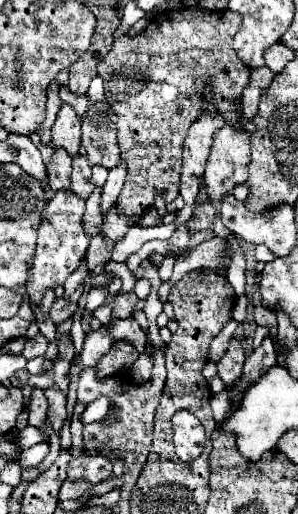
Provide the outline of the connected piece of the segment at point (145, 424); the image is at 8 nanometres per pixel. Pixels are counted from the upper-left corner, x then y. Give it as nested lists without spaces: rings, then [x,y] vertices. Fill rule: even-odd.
[[[87,368],[81,372],[79,378],[79,390],[77,390],[77,398],[81,402],[93,402],[99,394],[105,394],[111,398],[111,410],[115,412],[115,416],[105,418],[103,422],[93,422],[85,426],[85,446],[87,452],[91,456],[97,456],[97,452],[103,452],[111,462],[115,462],[117,458],[123,460],[125,466],[125,484],[123,484],[123,496],[129,496],[129,492],[133,490],[147,454],[151,450],[151,440],[153,440],[153,416],[155,410],[159,406],[159,398],[163,394],[163,386],[165,386],[165,378],[163,374],[159,374],[161,368],[157,368],[153,372],[153,378],[141,386],[137,386],[135,382],[131,382],[127,376],[113,376],[113,378],[97,378],[93,368]]]

